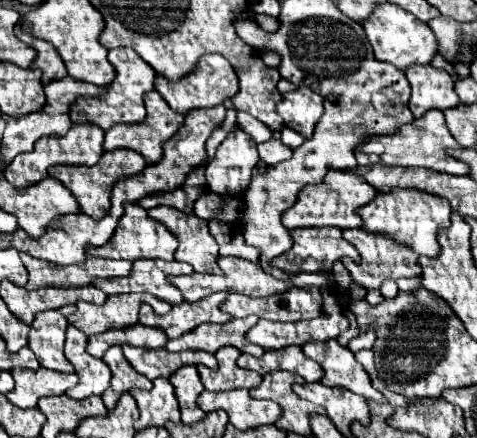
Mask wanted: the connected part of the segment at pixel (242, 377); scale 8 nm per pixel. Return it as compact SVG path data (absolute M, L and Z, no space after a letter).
M223 346L221 350L215 352L215 358L219 362L217 370L209 370L207 366L197 366L199 376L203 386L209 392L225 392L225 390L233 390L233 388L255 388L261 384L263 376L253 374L251 370L243 370L237 366L237 358L241 356L241 352L233 346Z

